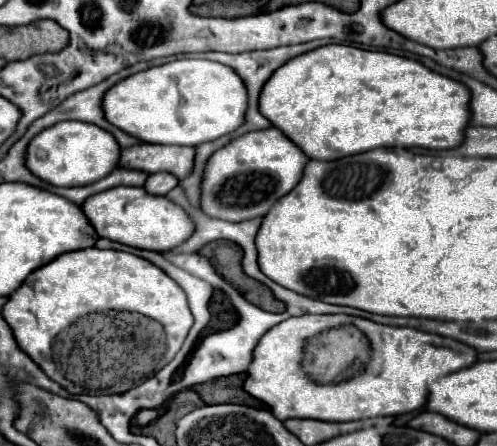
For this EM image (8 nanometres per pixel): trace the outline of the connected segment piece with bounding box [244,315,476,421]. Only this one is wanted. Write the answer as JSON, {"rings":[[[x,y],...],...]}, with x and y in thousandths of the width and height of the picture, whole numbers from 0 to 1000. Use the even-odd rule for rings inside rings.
{"rings":[[[604,706],[604,711],[584,711],[563,720],[559,729],[551,729],[547,738],[539,738],[523,765],[511,778],[511,796],[507,796],[507,814],[495,827],[495,854],[491,854],[491,877],[503,881],[507,890],[515,890],[519,899],[535,904],[551,935],[563,944],[577,939],[636,939],[640,944],[720,944],[720,939],[744,939],[744,935],[773,935],[773,930],[809,930],[809,926],[825,926],[845,917],[857,899],[853,890],[861,886],[861,868],[901,841],[913,836],[922,827],[942,823],[946,814],[958,814],[958,787],[918,760],[905,756],[885,756],[885,751],[869,751],[869,747],[853,747],[841,738],[825,738],[825,733],[785,733],[785,729],[765,729],[753,724],[744,715],[728,715],[728,711],[704,711],[704,706]],[[684,724],[716,724],[736,756],[748,769],[748,809],[740,818],[740,827],[732,836],[724,836],[720,845],[712,845],[708,854],[696,859],[680,859],[680,863],[640,863],[632,854],[624,854],[606,827],[608,778],[612,778],[612,760],[620,760],[624,751],[636,751],[652,738],[664,738],[672,729]]]}

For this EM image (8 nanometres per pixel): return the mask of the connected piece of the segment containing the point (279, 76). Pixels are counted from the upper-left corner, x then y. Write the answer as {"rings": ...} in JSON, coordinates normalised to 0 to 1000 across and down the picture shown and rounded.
{"rings":[[[648,101],[640,110],[628,110],[612,123],[584,132],[551,168],[543,168],[543,182],[535,182],[535,191],[527,195],[527,209],[523,209],[523,253],[531,253],[535,267],[551,285],[559,285],[592,325],[600,325],[600,334],[608,334],[608,343],[616,343],[620,357],[668,361],[680,352],[716,348],[716,343],[744,339],[757,330],[817,330],[817,334],[849,330],[849,334],[885,339],[885,334],[909,334],[913,325],[922,325],[922,316],[930,316],[930,289],[938,289],[938,280],[942,280],[938,262],[946,262],[946,209],[938,209],[938,200],[930,200],[930,191],[922,191],[922,182],[881,168],[833,132],[785,123],[773,114],[736,114],[736,110],[720,110],[720,105],[704,105],[704,101]]]}

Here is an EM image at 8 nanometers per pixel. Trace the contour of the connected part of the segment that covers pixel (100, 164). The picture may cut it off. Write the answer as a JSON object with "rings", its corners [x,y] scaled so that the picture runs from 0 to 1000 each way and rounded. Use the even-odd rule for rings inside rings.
{"rings":[[[125,271],[64,307],[52,330],[52,374],[64,392],[113,419],[181,415],[237,374],[237,334],[241,325],[217,294],[165,271]]]}

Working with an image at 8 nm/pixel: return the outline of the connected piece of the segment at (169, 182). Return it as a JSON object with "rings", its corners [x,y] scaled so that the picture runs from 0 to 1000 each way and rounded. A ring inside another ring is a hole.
{"rings":[[[306,388],[298,392],[290,424],[306,437],[334,437],[354,415],[358,415],[358,401],[350,401],[342,388]]]}

